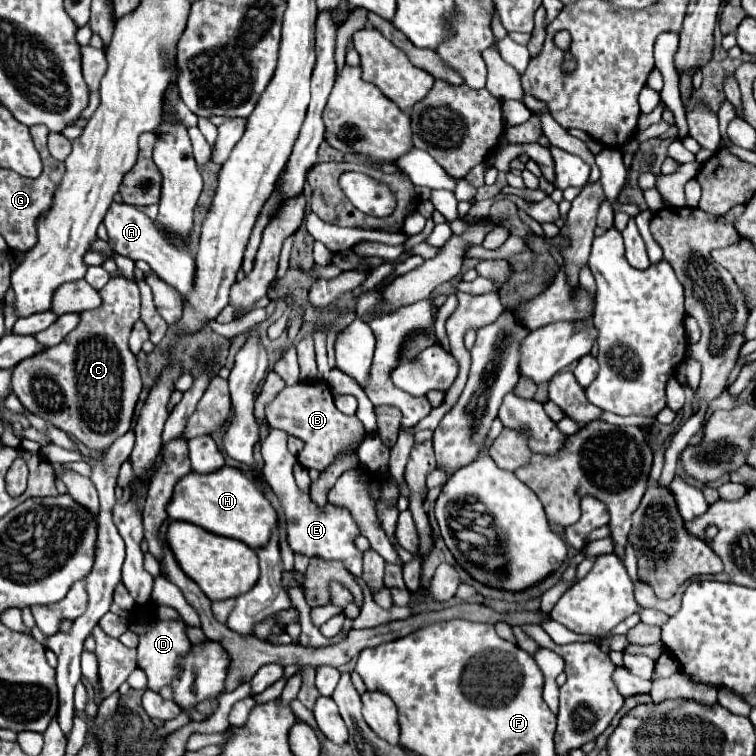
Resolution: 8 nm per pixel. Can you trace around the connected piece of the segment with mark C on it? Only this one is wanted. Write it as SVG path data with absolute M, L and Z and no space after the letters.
M112 278L100 296L102 306L82 312L78 326L58 346L18 362L12 370L12 390L26 410L94 450L108 448L130 430L142 388L136 356L128 346L132 326L140 318L138 284Z

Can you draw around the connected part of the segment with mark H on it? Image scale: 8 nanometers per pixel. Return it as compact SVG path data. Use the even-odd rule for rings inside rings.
M224 466L212 474L190 472L182 476L174 486L174 494L166 510L172 520L184 520L212 534L240 540L252 550L258 550L258 546L266 546L266 542L270 542L270 534L278 520L276 510L266 496L240 470L230 466Z

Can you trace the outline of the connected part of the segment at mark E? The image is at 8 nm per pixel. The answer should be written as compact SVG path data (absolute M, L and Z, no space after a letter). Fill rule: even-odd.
M272 428L270 436L262 442L262 458L264 458L262 474L266 474L266 480L272 486L272 490L276 492L276 496L280 498L286 518L288 518L290 548L310 558L312 556L320 556L326 560L338 558L340 562L344 562L348 572L352 572L354 576L360 576L362 574L362 552L354 546L354 538L360 534L356 522L352 520L350 512L344 508L336 508L328 504L324 510L320 510L316 504L312 504L310 496L296 486L294 476L292 476L294 456L288 450L288 434L284 430ZM338 522L344 522L344 524L338 524Z

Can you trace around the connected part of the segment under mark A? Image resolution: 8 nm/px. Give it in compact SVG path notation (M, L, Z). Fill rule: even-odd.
M112 202L110 210L106 212L104 218L104 226L108 230L108 242L112 246L114 252L128 256L132 260L144 260L150 264L150 268L170 286L174 286L178 292L182 294L190 294L190 290L194 288L194 258L186 248L180 248L176 244L172 244L162 232L160 228L156 228L156 224L144 214L140 212L136 206L128 206L128 204L118 204Z

